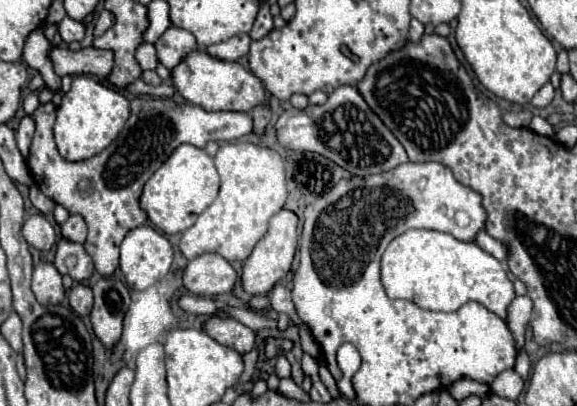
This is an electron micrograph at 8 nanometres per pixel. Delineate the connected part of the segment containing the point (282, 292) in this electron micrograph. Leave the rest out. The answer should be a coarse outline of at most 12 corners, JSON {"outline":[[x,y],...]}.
{"outline":[[276,284],[268,296],[276,312],[286,312],[296,326],[292,294],[286,286]]}

